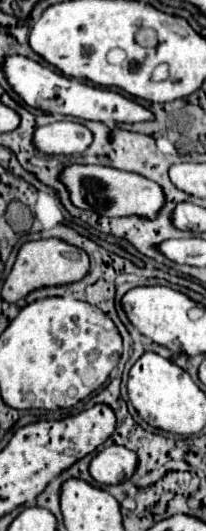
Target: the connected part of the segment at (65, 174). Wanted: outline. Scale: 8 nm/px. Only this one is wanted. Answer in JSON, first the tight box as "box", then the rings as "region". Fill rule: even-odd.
{"box":[59,163,165,217],"region":[[[81,163],[67,165],[59,173],[59,181],[67,187],[69,199],[75,207],[91,209],[107,217],[125,217],[125,215],[155,217],[155,213],[163,207],[165,201],[163,191],[151,179],[103,165],[81,165]]]}

